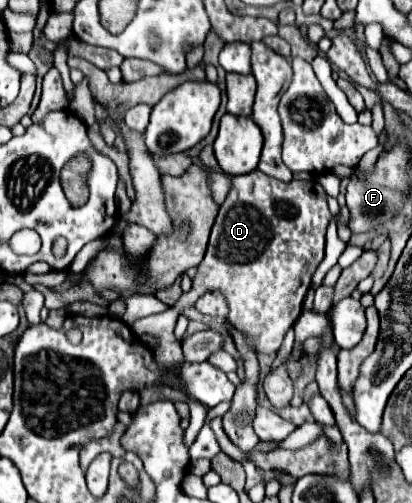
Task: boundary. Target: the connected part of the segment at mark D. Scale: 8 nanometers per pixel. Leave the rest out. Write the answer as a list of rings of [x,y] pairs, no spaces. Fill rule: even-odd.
[[[260,170],[234,176],[232,190],[214,222],[206,256],[192,280],[192,290],[183,293],[173,307],[160,314],[138,318],[130,326],[136,336],[154,334],[158,338],[158,348],[154,350],[158,368],[164,372],[166,384],[188,398],[190,426],[184,434],[186,446],[198,436],[206,418],[206,408],[186,392],[176,372],[184,362],[182,348],[174,338],[176,318],[206,290],[222,290],[230,306],[228,322],[248,334],[258,354],[278,352],[284,334],[302,314],[302,300],[312,284],[312,274],[324,258],[324,236],[330,220],[332,214],[328,210],[326,192],[314,180],[280,182]]]

